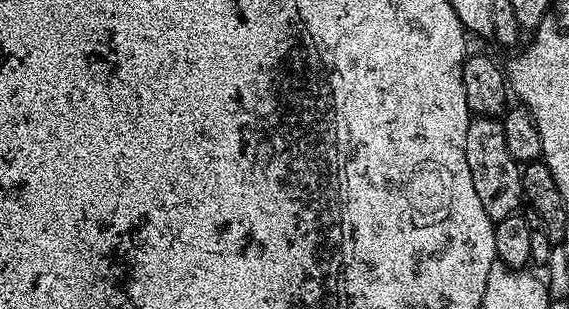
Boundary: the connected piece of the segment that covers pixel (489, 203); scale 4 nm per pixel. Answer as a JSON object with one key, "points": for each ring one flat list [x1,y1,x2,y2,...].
{"points":[[473,117,467,125,467,169,471,169,471,181,475,184,475,194,483,204,483,210,491,220,499,220,508,215,518,214,523,203,521,190,521,167,511,157,507,141,503,137,503,125,497,117]]}

